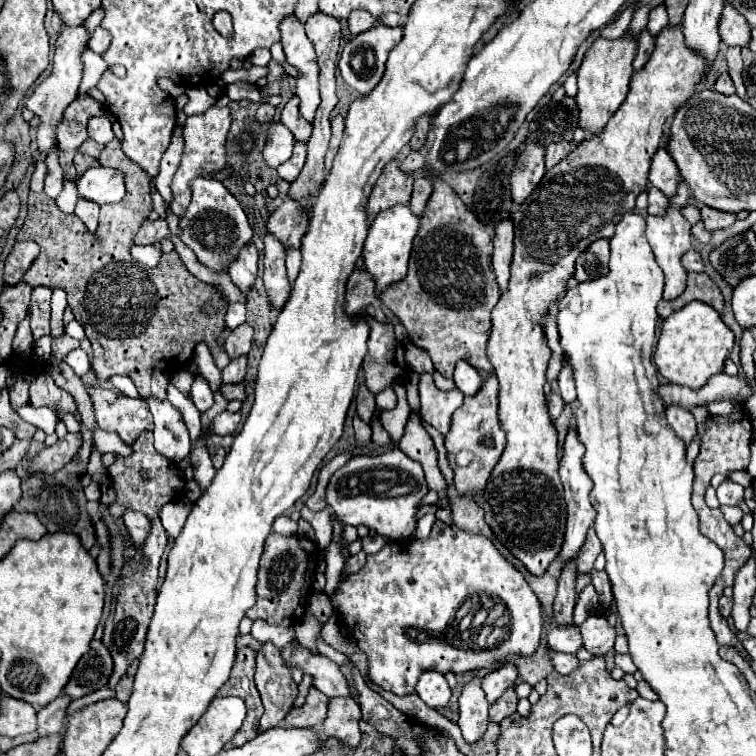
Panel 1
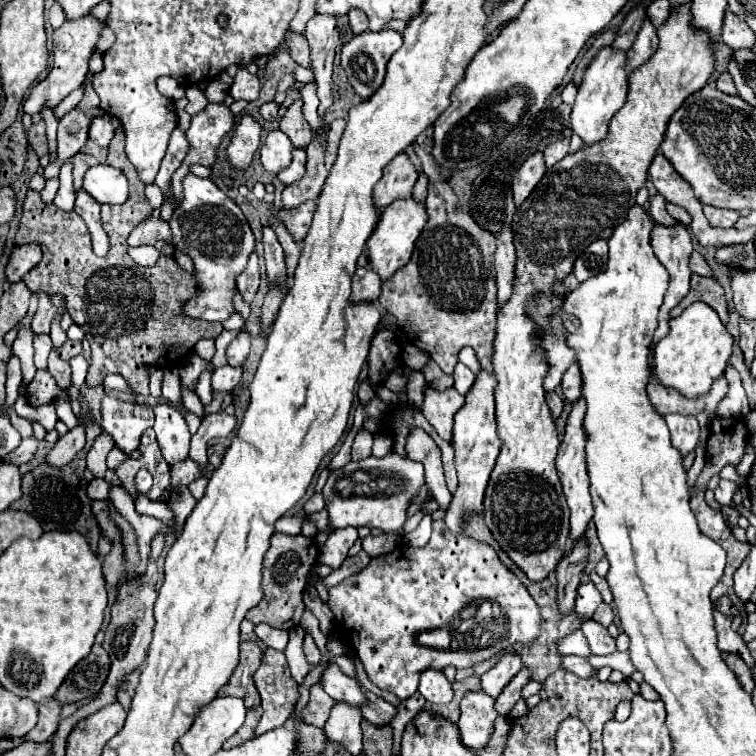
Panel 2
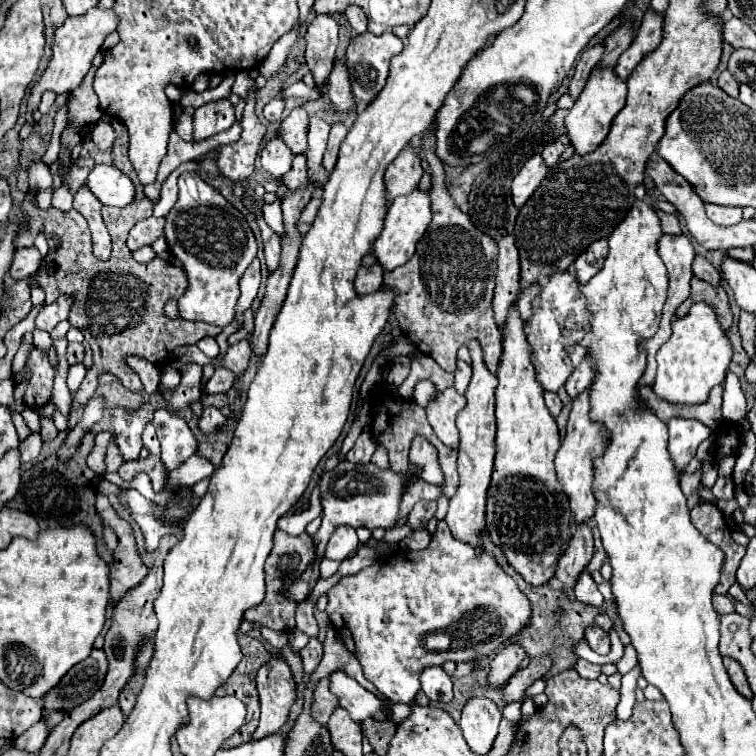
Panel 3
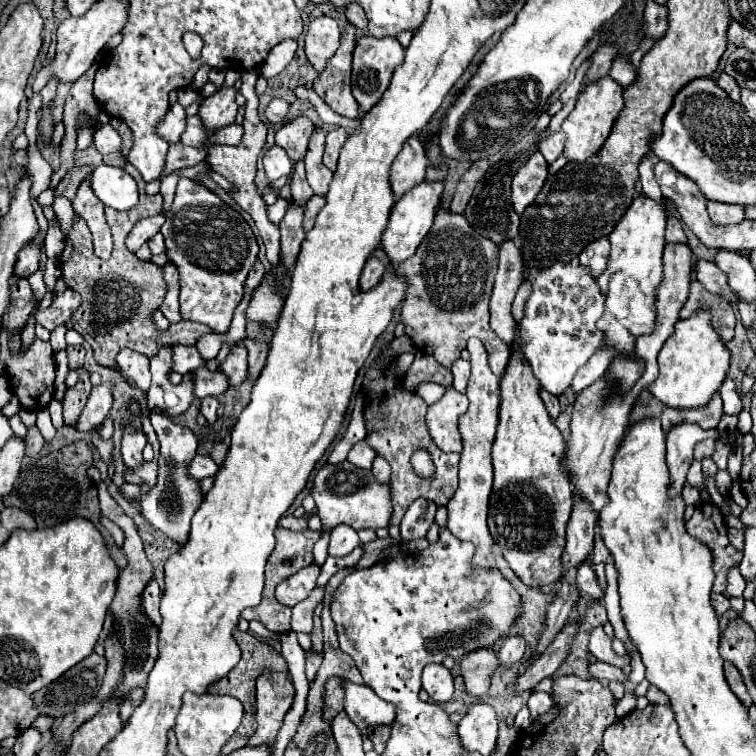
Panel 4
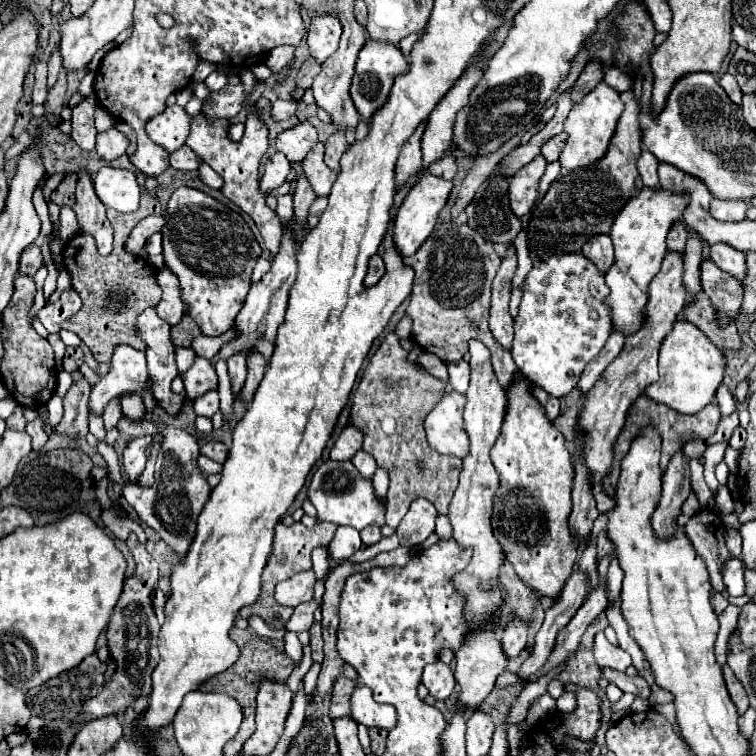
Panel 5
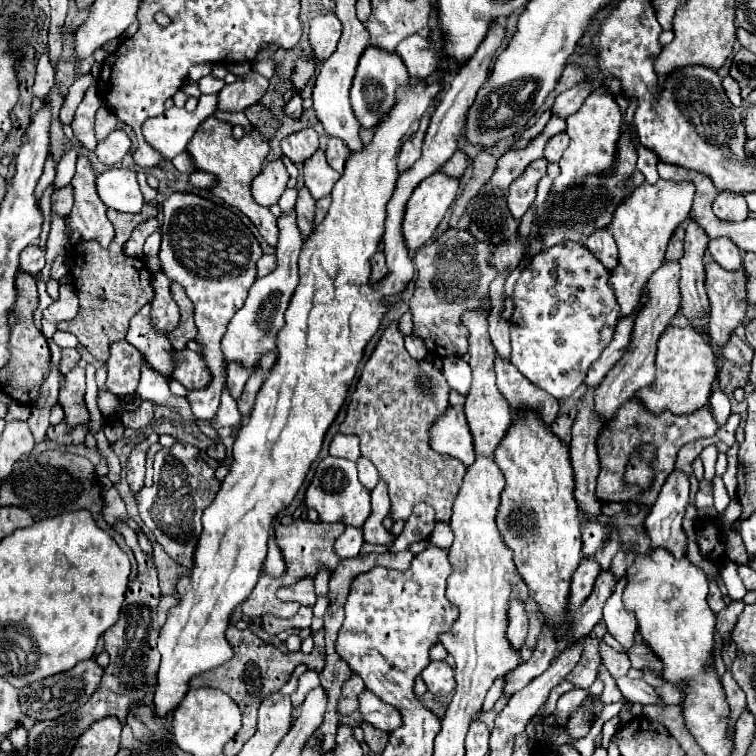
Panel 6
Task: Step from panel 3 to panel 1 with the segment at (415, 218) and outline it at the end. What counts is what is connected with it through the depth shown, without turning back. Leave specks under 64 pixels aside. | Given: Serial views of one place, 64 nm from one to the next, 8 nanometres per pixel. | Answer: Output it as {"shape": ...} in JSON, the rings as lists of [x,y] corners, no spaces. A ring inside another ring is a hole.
{"shape":[[[394,206],[388,208],[386,212],[380,212],[374,222],[370,224],[368,238],[364,242],[364,270],[372,276],[376,284],[376,296],[380,296],[388,286],[396,284],[406,276],[408,270],[408,260],[410,260],[410,250],[412,250],[412,240],[418,232],[420,216],[414,216],[408,206]]]}

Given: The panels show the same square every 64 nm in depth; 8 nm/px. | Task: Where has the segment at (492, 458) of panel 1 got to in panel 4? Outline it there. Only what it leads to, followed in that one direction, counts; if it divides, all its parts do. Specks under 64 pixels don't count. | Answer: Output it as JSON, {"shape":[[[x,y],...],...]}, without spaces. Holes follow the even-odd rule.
{"shape":[[[468,340],[468,352],[470,352],[470,364],[472,364],[472,376],[466,388],[466,396],[470,400],[470,406],[466,414],[458,420],[458,430],[462,434],[464,448],[460,452],[460,486],[456,494],[452,496],[448,504],[448,530],[458,538],[472,542],[476,546],[474,564],[478,566],[492,566],[494,556],[494,540],[486,526],[488,516],[488,500],[490,500],[490,488],[492,488],[492,458],[490,448],[496,436],[498,426],[498,404],[500,404],[500,390],[498,390],[498,378],[488,368],[488,356],[484,350],[484,344],[480,340]]]}

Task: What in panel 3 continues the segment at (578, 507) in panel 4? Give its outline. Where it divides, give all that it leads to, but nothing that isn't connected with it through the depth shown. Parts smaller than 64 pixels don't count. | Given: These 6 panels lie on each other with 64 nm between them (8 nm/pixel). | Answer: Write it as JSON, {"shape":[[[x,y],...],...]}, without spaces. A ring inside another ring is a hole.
{"shape":[[[582,524],[582,528],[574,530],[574,536],[562,556],[562,560],[558,562],[558,570],[556,570],[556,578],[562,580],[562,594],[570,596],[578,576],[586,570],[586,566],[592,560],[592,532],[586,524]]]}

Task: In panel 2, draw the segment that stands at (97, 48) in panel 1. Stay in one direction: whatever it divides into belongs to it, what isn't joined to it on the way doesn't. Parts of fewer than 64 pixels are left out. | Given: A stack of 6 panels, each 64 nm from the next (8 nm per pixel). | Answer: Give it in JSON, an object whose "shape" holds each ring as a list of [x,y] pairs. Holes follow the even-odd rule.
{"shape":[[[104,28],[102,32],[100,32],[100,40],[98,40],[98,44],[96,44],[96,52],[106,52],[112,44],[114,44],[114,40],[116,40],[116,36],[114,36],[114,32],[110,30],[110,28]]]}

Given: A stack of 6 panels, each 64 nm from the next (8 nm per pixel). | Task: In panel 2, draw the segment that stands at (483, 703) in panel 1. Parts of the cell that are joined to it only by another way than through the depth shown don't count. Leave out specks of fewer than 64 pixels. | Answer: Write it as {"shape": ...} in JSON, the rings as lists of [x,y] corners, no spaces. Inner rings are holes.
{"shape":[[[466,692],[460,702],[458,728],[468,748],[484,748],[494,730],[494,700],[484,692]]]}

